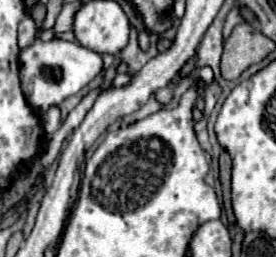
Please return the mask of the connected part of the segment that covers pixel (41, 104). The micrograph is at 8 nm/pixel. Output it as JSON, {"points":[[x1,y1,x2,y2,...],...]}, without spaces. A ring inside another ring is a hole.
{"points":[[53,37,51,41,35,41,19,53,21,59,21,89,33,111,43,119,51,107,61,105,67,97,81,91,103,71,103,57,77,43]]}

